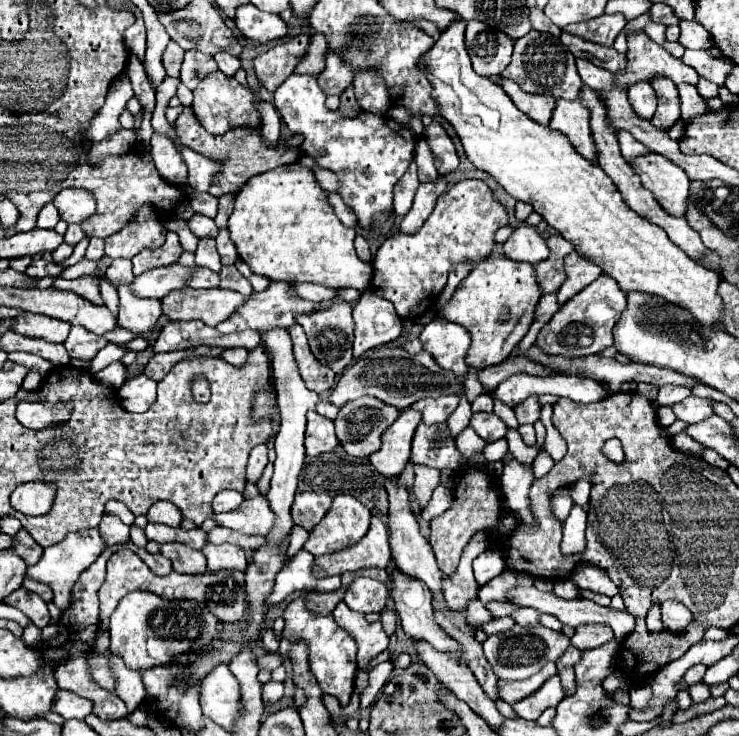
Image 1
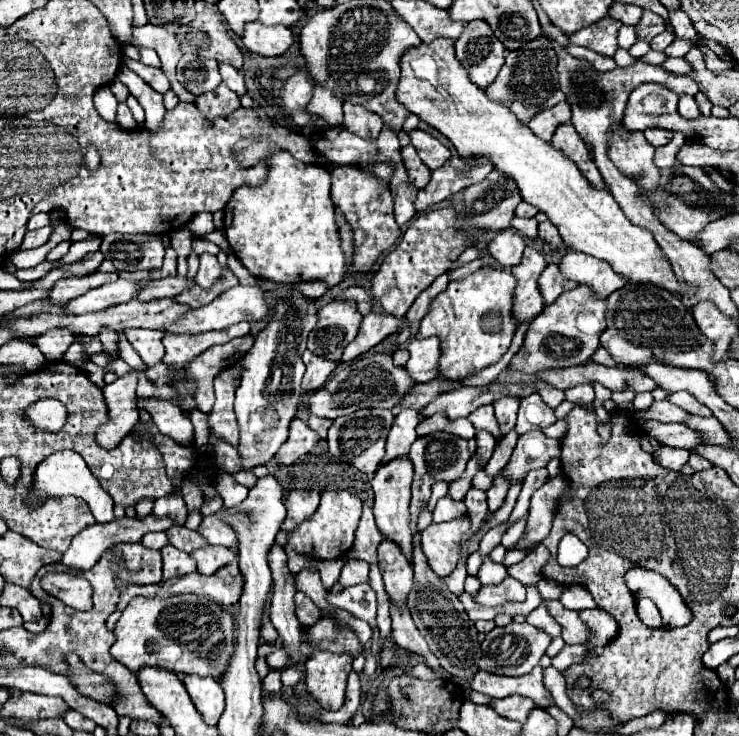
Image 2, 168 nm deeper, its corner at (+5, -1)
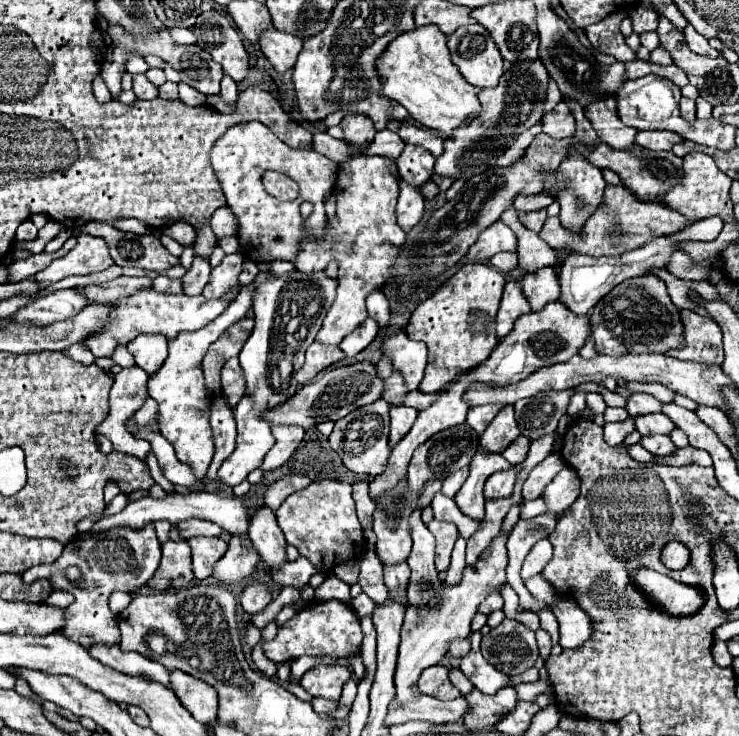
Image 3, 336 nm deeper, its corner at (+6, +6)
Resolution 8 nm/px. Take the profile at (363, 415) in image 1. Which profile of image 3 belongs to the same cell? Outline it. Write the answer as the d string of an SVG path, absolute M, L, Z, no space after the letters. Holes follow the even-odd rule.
M379 398L379 400L375 400L375 404L357 408L355 412L337 420L333 434L329 436L329 444L339 454L339 458L343 460L343 464L349 470L353 470L357 474L367 474L371 478L383 474L387 456L391 454L391 448L389 448L389 404L383 398Z

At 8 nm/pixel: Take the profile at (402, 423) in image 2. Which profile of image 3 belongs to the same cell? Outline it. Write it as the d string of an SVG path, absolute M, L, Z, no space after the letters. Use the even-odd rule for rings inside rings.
M391 406L391 434L389 434L389 446L393 448L413 426L415 418L417 418L417 410L415 408L407 408L407 406Z

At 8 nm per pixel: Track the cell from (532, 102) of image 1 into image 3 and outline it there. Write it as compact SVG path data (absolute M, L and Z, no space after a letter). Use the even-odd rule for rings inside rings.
M559 102L553 112L545 114L543 120L543 132L551 138L567 138L575 134L575 118L565 102Z

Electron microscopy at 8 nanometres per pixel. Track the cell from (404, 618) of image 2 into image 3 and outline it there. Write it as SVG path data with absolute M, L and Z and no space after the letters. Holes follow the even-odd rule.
M407 562L403 564L385 564L383 566L385 570L385 584L389 590L397 590L399 596L403 598L405 596L405 586L407 586L407 580L409 580L409 574L411 570L407 568Z

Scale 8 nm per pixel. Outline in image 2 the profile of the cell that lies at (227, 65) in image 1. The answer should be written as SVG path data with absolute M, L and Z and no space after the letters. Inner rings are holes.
M220 63L220 75L222 81L236 93L236 95L244 95L246 93L246 85L244 85L244 77L238 69L232 69L228 63Z

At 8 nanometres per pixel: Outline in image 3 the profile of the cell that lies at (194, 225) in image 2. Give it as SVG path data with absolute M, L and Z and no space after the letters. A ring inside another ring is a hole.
M211 226L199 228L199 230L197 230L197 242L195 242L195 246L193 246L195 256L199 256L199 258L203 258L203 260L209 260L215 246L217 246L217 238L215 238Z

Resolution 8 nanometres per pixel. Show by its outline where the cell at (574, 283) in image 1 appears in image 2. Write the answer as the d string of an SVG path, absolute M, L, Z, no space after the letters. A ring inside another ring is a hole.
M554 263L554 265L548 265L544 269L544 275L540 275L540 291L544 295L544 303L550 305L554 303L564 291L570 291L574 289L578 283L572 283L570 279L564 279L564 275L560 273L560 267Z

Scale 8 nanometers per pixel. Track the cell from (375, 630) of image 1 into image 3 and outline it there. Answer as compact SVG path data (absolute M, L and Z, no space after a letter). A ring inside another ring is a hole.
M297 558L295 562L287 562L283 564L283 568L279 568L279 572L275 572L275 576L271 576L273 580L279 580L281 586L293 586L293 588L303 588L307 586L309 578L315 574L317 570L313 568L313 564L307 558Z

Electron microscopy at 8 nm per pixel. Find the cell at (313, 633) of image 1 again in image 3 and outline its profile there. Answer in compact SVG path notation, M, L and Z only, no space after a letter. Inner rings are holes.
M331 664L331 666L315 666L301 678L301 686L311 694L311 696L321 696L327 700L339 700L343 684L351 678L349 668Z

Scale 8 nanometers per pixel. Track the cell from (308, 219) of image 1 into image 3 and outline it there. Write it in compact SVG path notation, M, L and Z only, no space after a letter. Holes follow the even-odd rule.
M243 122L231 126L211 148L211 166L227 198L227 206L239 220L239 242L241 254L253 262L293 260L299 250L301 236L307 232L321 234L327 222L323 196L333 190L337 178L337 162L313 152L295 150L283 144L265 124ZM267 170L281 172L299 184L299 198L293 202L281 202L271 198L263 188L263 174ZM303 202L313 204L313 212L303 220L299 206Z

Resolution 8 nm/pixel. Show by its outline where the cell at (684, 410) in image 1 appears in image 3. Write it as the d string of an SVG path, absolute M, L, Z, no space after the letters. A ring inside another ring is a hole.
M631 394L627 398L625 410L629 412L629 416L661 412L661 402L657 398L653 398L653 396L649 396L649 394Z

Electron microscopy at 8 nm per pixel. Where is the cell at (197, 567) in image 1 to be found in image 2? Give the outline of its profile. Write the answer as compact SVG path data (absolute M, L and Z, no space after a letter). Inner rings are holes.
M174 545L162 547L160 553L162 553L162 559L164 559L164 579L180 577L180 575L196 571L196 561L188 553L176 549Z

